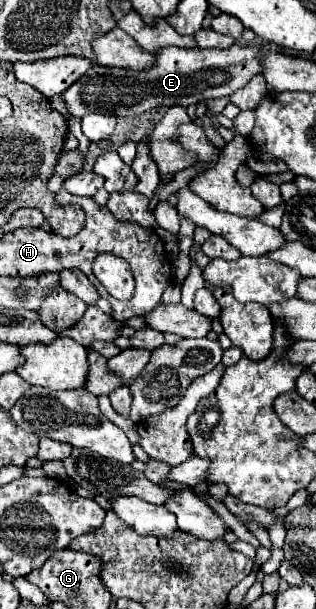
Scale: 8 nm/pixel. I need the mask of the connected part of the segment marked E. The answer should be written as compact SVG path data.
M276 44L264 46L230 46L226 50L200 50L200 48L176 48L166 46L158 50L154 56L154 68L146 68L146 72L134 72L128 68L106 68L94 64L82 80L74 82L66 92L62 92L62 100L66 102L68 112L74 118L82 118L90 112L102 112L116 118L138 118L154 108L170 108L170 106L190 106L206 98L222 98L230 96L238 88L242 88L252 76L262 72L260 62L256 60L258 50L282 50Z

